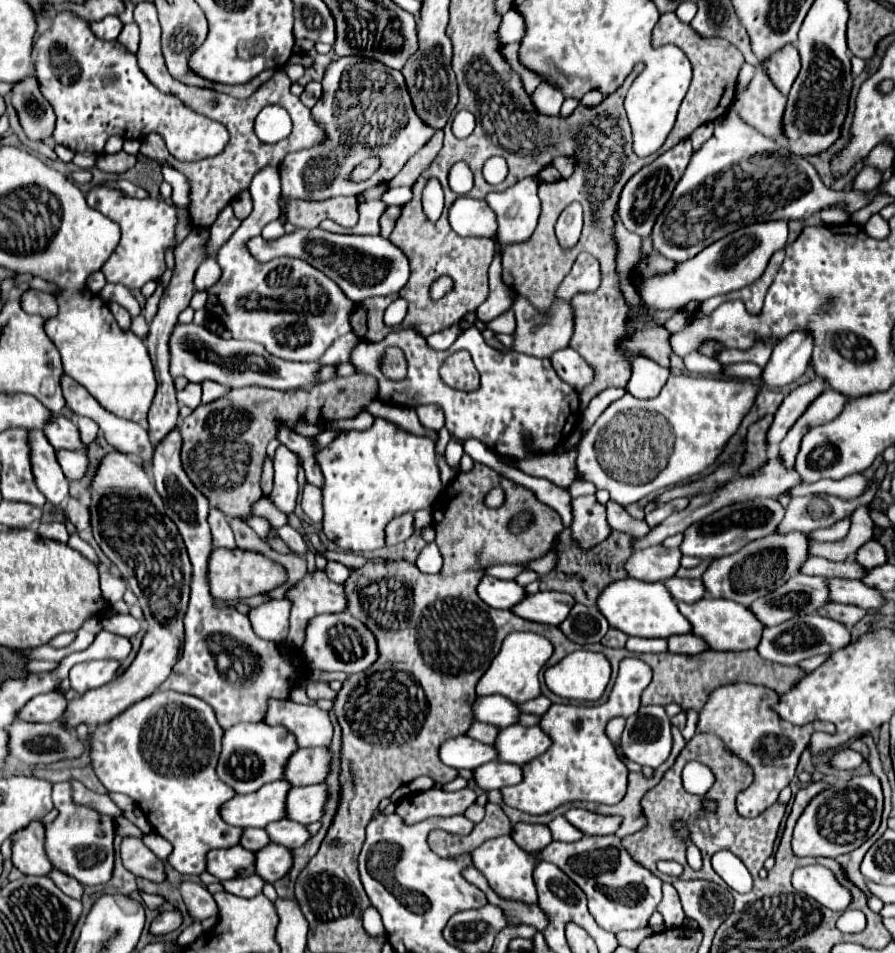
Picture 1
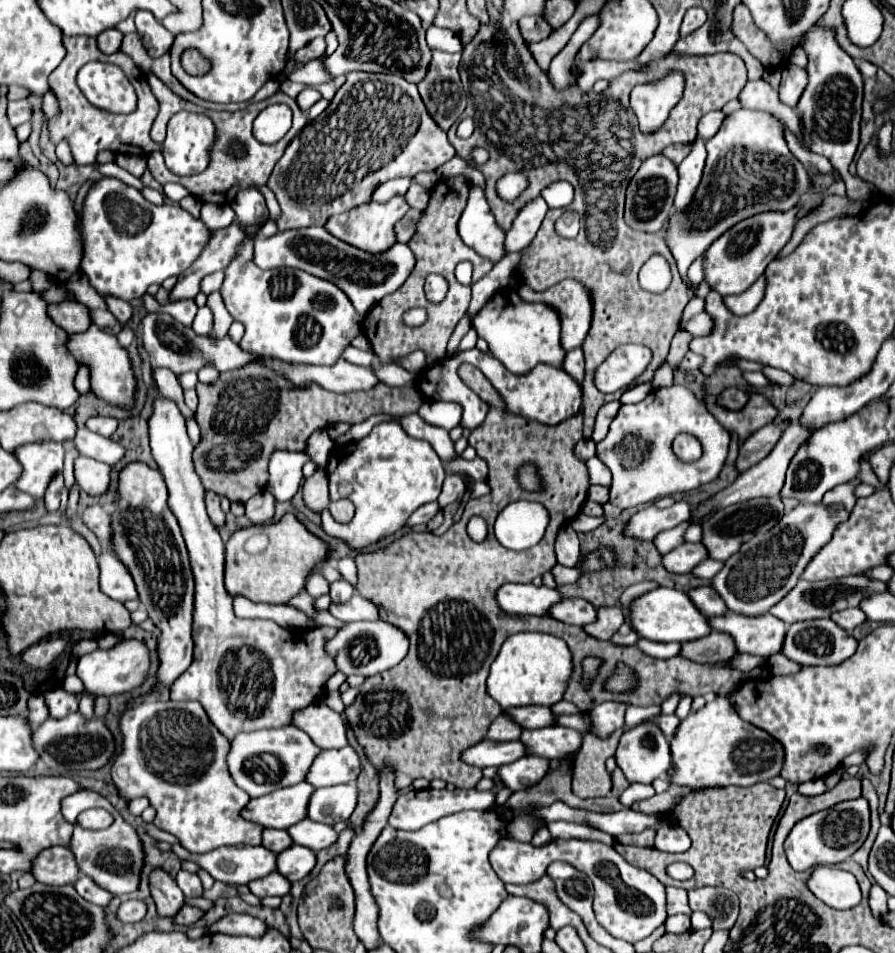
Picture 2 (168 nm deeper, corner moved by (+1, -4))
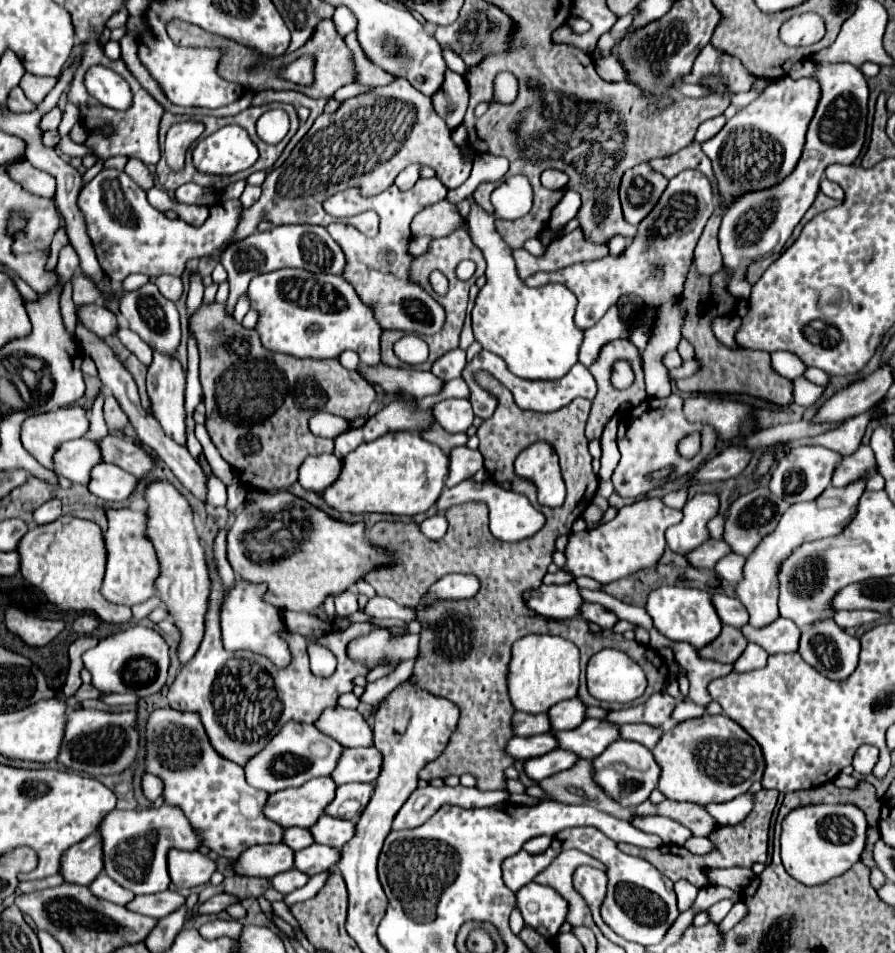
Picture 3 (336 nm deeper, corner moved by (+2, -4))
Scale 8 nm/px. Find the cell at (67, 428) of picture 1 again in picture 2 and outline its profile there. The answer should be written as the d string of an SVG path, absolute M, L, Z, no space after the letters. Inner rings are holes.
M87 428L77 430L71 444L81 456L89 456L89 458L105 462L105 464L117 464L123 458L123 448L117 442L113 442L109 438L101 438L99 434L95 434Z

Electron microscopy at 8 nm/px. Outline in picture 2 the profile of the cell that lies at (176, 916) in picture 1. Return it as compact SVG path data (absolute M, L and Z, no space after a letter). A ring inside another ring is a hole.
M183 906L183 908L179 910L179 914L175 916L175 924L179 924L179 926L191 926L191 924L195 924L201 916L203 916L203 910L193 908L193 906Z

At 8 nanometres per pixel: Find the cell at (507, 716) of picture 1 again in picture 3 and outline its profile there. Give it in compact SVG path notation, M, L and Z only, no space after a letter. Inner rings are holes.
M580 698L564 700L550 708L548 712L554 730L574 730L586 720L586 704Z

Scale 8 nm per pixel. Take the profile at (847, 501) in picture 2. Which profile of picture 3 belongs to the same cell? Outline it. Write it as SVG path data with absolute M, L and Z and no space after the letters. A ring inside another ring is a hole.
M860 444L860 448L850 454L850 456L842 456L842 462L836 466L834 474L832 474L832 486L846 486L862 476L866 476L870 472L870 468L874 466L874 452L868 444Z

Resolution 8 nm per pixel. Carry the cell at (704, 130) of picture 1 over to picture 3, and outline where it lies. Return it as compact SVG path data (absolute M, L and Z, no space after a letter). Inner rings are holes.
M684 170L668 182L662 198L658 200L658 206L654 206L654 210L650 210L650 214L636 226L638 232L620 256L608 254L606 258L578 262L558 272L538 272L524 282L528 286L542 286L550 282L568 286L578 298L574 320L582 330L594 326L602 314L606 314L606 310L624 294L636 294L644 300L644 304L658 308L664 302L678 300L696 242L708 218L712 216L714 206L716 202L712 198L708 178L698 170Z

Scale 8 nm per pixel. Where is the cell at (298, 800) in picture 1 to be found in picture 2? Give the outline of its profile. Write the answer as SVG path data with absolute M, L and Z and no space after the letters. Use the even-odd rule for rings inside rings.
M353 784L317 788L311 794L311 802L307 806L307 818L323 824L343 822L351 816L355 804L357 804L357 788Z

